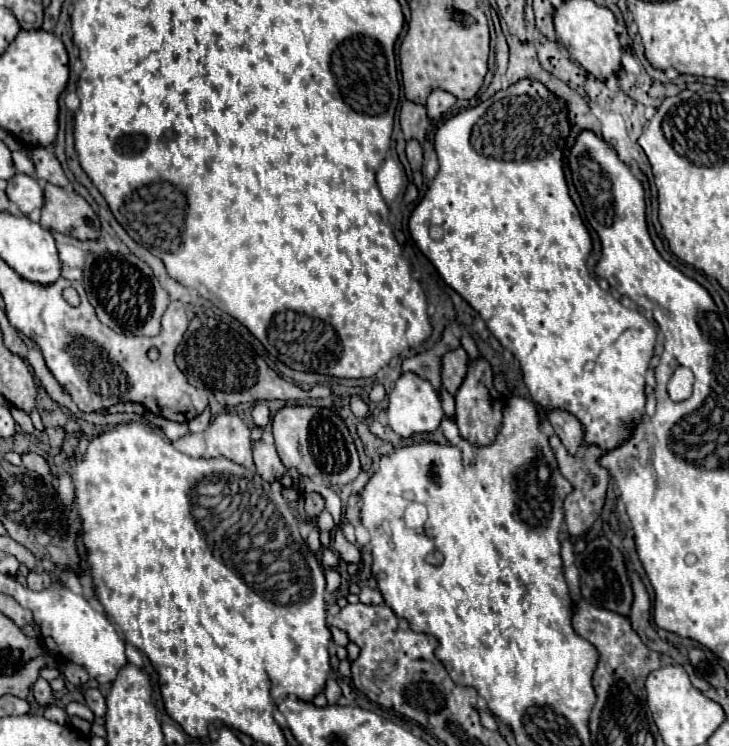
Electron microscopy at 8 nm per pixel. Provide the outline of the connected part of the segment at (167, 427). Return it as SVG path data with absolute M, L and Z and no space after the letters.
M147 414L147 420L149 420L149 422L153 422L153 424L157 424L157 426L165 432L165 436L167 436L169 440L177 440L177 438L181 438L181 436L185 436L185 434L189 432L187 424L171 422L171 420L165 420L165 418L155 416L155 414Z

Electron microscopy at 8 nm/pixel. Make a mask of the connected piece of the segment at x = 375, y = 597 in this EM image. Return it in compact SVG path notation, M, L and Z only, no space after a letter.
M361 588L359 600L361 600L363 604L381 604L381 602L383 602L381 592L379 592L377 588Z

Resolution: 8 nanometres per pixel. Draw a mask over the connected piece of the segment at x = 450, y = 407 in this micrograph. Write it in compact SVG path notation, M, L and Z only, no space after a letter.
M441 386L440 391L440 400L442 404L442 409L445 414L453 417L455 414L455 400L454 397L449 394L443 386Z

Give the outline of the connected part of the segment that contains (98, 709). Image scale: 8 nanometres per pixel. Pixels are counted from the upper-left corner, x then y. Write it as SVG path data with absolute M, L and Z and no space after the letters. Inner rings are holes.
M89 688L85 692L85 702L95 716L105 716L105 698L101 696L101 692L97 688Z

